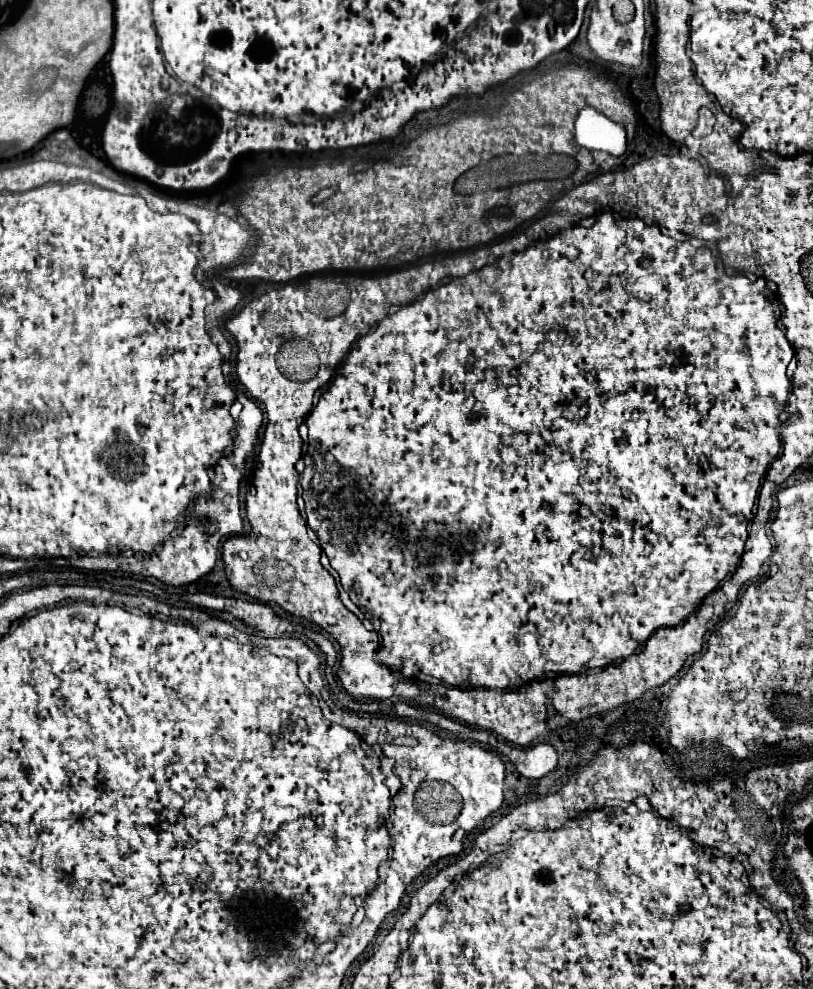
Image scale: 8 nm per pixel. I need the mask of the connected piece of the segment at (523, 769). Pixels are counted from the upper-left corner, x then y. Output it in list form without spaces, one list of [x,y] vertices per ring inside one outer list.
[[[538,743],[528,749],[510,749],[510,751],[512,751],[510,761],[518,769],[518,773],[528,779],[544,777],[558,763],[556,749],[550,743]]]

